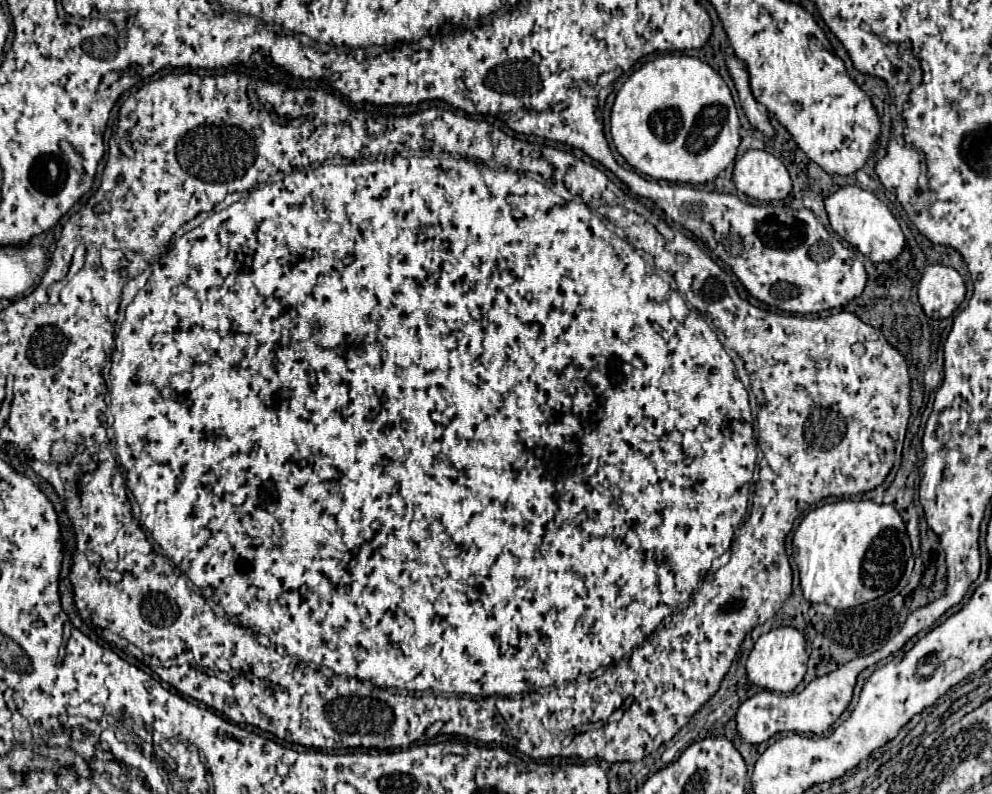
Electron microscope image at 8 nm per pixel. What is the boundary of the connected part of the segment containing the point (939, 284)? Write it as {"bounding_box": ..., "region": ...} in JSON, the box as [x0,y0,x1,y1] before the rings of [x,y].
{"bounding_box":[918,264,964,318],"region":[[[944,264],[926,266],[918,284],[918,300],[928,318],[948,318],[962,304],[964,294],[964,280],[954,268]]]}

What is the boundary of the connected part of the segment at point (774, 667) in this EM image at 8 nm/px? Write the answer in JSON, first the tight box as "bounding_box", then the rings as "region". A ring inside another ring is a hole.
{"bounding_box":[746,628,806,692],"region":[[[774,628],[768,634],[762,634],[746,662],[746,674],[748,680],[760,688],[772,690],[772,692],[792,692],[806,674],[806,640],[796,628]]]}

